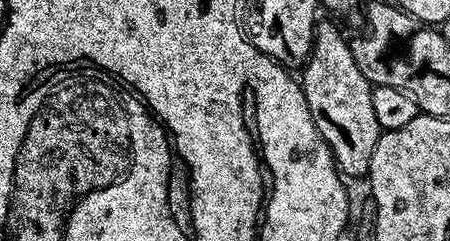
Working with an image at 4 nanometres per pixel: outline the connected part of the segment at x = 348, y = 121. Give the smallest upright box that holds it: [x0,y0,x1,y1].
[301,19,383,181]

